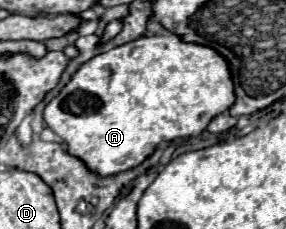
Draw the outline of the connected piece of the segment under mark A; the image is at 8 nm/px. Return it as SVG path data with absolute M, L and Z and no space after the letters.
M166 32L162 36L142 36L84 62L58 96L44 106L42 116L46 126L66 142L70 156L82 160L86 168L98 176L114 176L142 164L154 154L160 142L198 136L206 130L208 122L226 112L230 104L234 104L234 84L226 60L212 48L186 44Z

